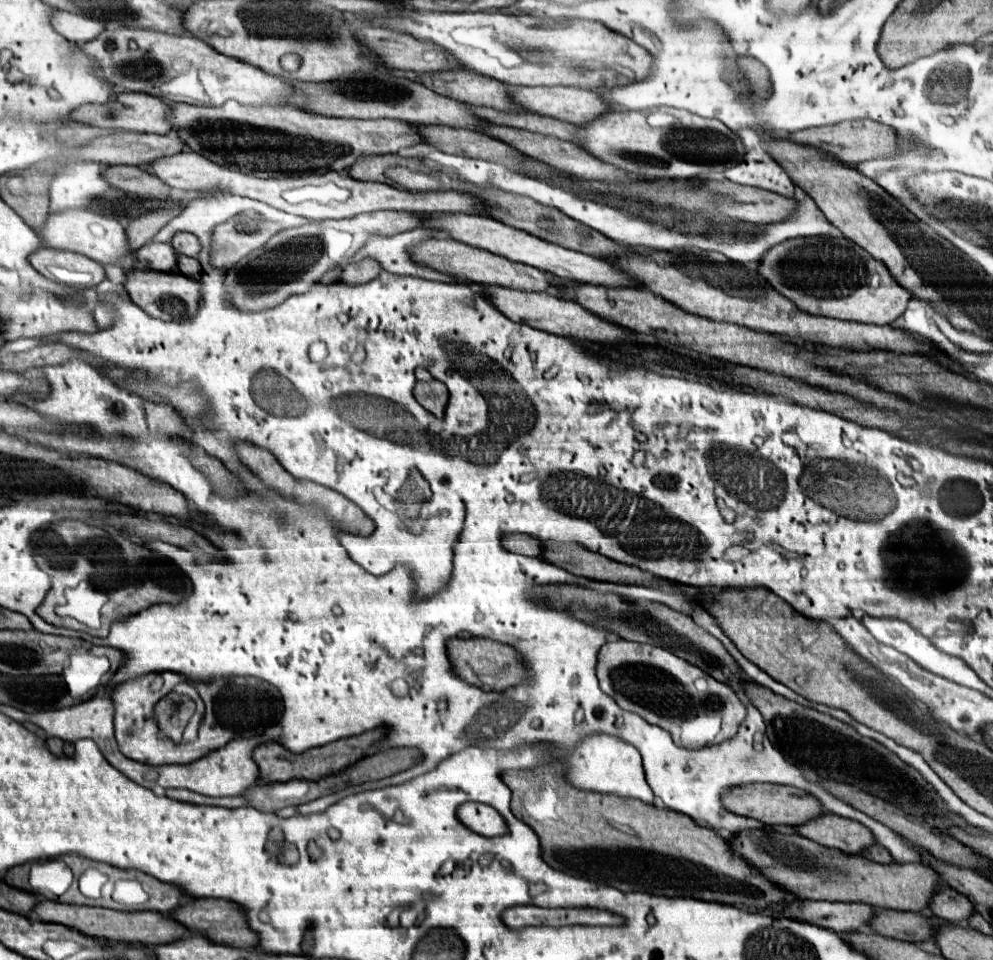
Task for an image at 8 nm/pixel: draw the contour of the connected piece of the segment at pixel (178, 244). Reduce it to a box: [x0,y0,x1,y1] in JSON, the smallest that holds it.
[171,233,201,257]

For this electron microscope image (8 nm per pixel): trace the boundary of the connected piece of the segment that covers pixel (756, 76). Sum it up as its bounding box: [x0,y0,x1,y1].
[737,57,769,99]

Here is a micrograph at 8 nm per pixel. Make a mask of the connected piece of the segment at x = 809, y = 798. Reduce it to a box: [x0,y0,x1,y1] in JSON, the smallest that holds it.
[723,785,823,825]

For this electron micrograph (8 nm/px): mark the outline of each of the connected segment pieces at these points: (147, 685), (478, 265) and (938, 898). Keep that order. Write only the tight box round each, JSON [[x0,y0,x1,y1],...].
[[111,671,205,765],[413,239,565,295],[931,887,975,925]]

